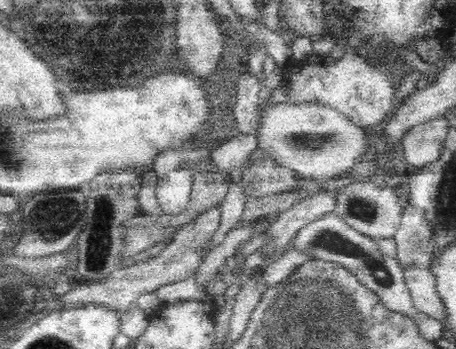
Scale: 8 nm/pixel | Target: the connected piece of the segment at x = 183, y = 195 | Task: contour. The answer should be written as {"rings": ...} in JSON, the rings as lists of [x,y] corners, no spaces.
{"rings":[[[178,169],[163,176],[157,176],[156,198],[162,214],[177,216],[189,205],[192,192],[193,172]]]}

